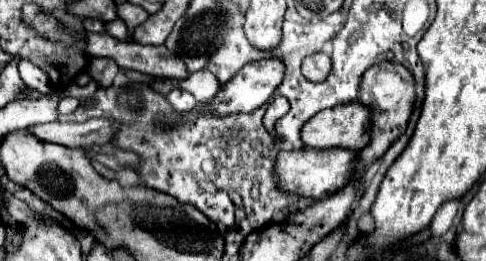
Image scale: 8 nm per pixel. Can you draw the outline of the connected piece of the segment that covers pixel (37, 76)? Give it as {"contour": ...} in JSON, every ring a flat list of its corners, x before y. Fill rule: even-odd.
{"contour":[[19,60,17,66,19,66,19,74,21,74,21,78,27,86,31,86,31,88,43,92,43,94,49,92,49,84,47,84,47,78,45,78,43,70,39,70,37,66,33,66,27,60]]}

